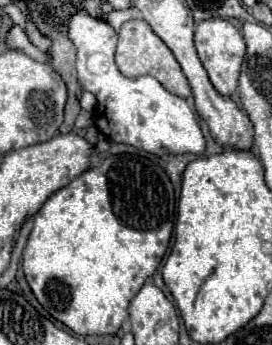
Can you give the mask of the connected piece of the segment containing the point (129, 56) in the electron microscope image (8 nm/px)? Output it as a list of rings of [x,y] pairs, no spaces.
[[[126,21],[120,27],[118,33],[118,47],[116,47],[116,65],[126,77],[140,77],[140,75],[152,75],[156,77],[170,93],[178,97],[190,97],[190,85],[188,79],[182,73],[180,63],[176,61],[174,53],[166,47],[166,43],[150,29],[146,21]]]

